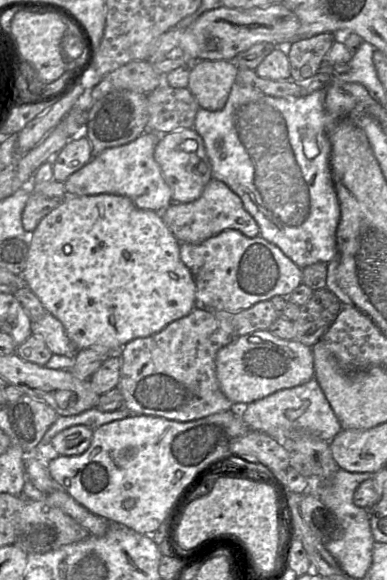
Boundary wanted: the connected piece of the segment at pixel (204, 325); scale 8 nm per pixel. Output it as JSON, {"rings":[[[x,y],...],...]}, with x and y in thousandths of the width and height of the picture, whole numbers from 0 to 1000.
{"rings":[[[506,528],[486,543],[447,553],[403,576],[339,586],[310,602],[313,650],[300,667],[318,683],[320,703],[341,716],[375,714],[488,728],[602,707],[605,697],[568,671],[556,617],[561,607],[607,581],[589,557],[571,555],[550,536],[571,534]]]}

